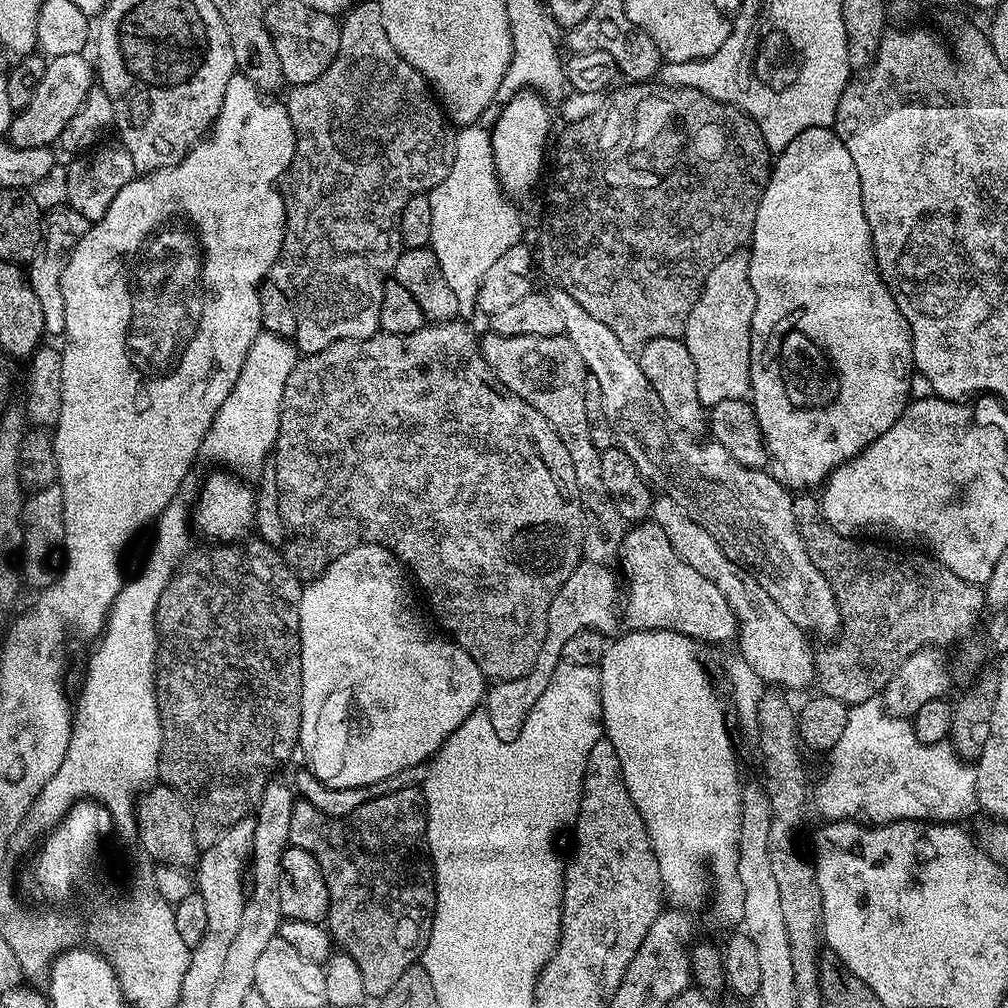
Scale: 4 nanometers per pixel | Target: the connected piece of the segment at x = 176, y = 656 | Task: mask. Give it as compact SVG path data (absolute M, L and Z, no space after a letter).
M252 540L249 544L240 544L244 542L232 542L227 546L216 546L220 548L208 548L201 556L192 556L184 565L181 563L179 567L172 573L172 580L166 586L166 590L162 590L162 594L158 598L158 606L156 607L156 705L160 711L160 729L162 730L162 742L160 743L160 766L158 776L162 783L170 790L178 793L184 799L184 805L188 808L188 813L192 816L192 825L196 831L197 841L211 842L217 836L227 830L231 824L245 819L255 809L260 802L260 796L264 793L264 788L269 780L273 779L276 767L283 760L288 760L297 751L300 743L300 719L302 718L302 670L300 669L300 593L302 591L301 577L297 576L287 564L284 563L284 557L279 551L276 552L264 540Z

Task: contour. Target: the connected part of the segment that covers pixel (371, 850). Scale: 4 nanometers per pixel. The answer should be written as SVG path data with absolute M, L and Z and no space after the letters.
M407 788L406 790L386 790L381 796L375 796L370 802L366 802L362 806L358 806L358 810L354 814L356 820L356 828L343 828L341 821L336 818L329 818L323 812L319 812L313 804L309 804L307 800L300 798L293 803L292 813L290 814L290 838L289 845L293 848L301 848L306 850L306 854L314 854L314 862L318 862L318 866L322 870L322 878L326 878L326 890L328 891L328 914L326 917L326 927L328 935L332 937L335 947L341 952L350 954L350 958L354 958L354 962L358 965L358 970L362 974L362 990L365 997L382 998L393 988L394 982L398 982L398 977L406 971L412 964L417 963L424 955L424 947L430 938L430 930L432 929L432 915L436 909L436 886L433 877L429 875L420 864L416 864L416 855L422 852L426 844L426 833L428 831L428 815L426 814L426 802L424 794L420 788Z

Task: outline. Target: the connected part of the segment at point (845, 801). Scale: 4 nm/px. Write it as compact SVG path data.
M873 698L862 702L861 704L853 704L849 707L848 717L846 718L846 730L842 730L842 738L838 738L838 742L832 747L832 751L827 753L828 769L824 772L824 777L820 780L820 785L814 788L814 804L816 800L816 808L824 815L825 821L833 820L854 820L863 822L869 826L878 824L893 824L896 820L922 820L925 822L960 822L963 816L968 816L974 812L976 803L976 769L971 763L965 762L956 755L952 749L951 743L941 742L939 744L923 744L914 734L911 719L903 716L891 716L884 709L883 703L879 699Z

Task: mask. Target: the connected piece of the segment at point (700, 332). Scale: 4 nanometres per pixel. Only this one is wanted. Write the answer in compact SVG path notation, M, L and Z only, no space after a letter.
M741 250L732 252L704 280L704 288L700 292L694 310L688 316L688 325L684 327L682 337L684 345L690 350L690 358L694 358L696 377L698 378L698 398L706 406L726 402L726 398L745 399L749 395L750 382L750 338L752 337L752 319L754 318L754 290L750 286L748 273L748 252Z

